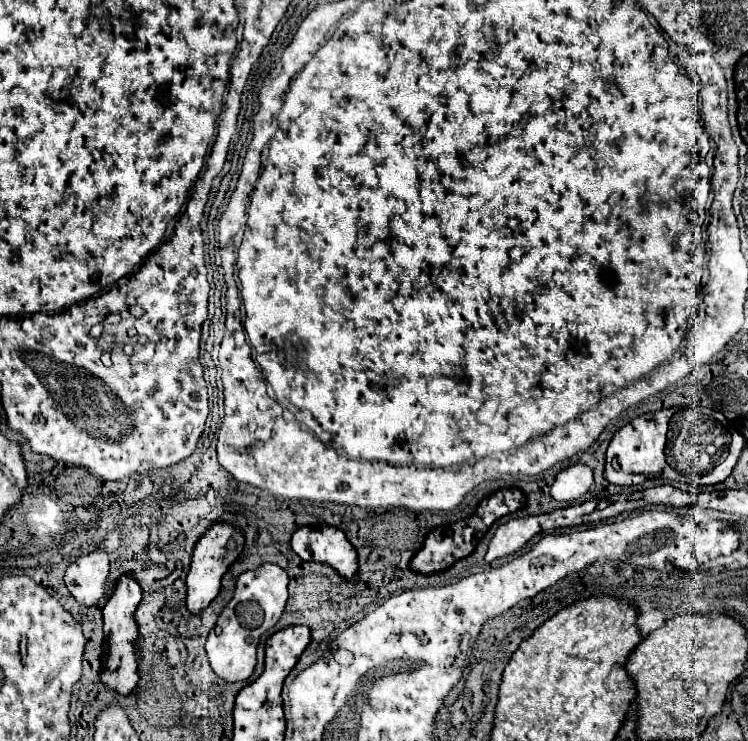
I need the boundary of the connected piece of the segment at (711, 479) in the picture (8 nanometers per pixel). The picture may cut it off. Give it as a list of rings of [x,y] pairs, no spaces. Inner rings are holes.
[[[732,452],[728,454],[728,458],[724,462],[720,462],[720,466],[716,466],[716,470],[712,470],[712,474],[704,474],[704,478],[696,478],[696,484],[700,484],[700,482],[708,482],[708,484],[724,482],[730,476],[730,470],[732,470]]]

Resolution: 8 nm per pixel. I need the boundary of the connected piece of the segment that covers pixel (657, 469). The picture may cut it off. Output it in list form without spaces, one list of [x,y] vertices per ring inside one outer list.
[[[674,408],[642,414],[614,434],[614,438],[606,450],[604,476],[608,482],[618,484],[618,486],[634,486],[634,484],[642,484],[646,478],[656,476],[656,474],[662,474],[672,480],[680,478],[680,474],[676,474],[672,470],[672,466],[668,466],[668,458],[666,458],[668,422],[670,422],[672,414],[674,414]]]

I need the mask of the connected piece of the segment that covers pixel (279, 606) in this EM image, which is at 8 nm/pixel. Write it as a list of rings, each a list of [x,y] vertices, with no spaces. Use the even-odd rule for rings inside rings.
[[[266,562],[256,570],[240,574],[240,578],[236,580],[234,596],[220,612],[216,622],[220,634],[208,634],[206,642],[206,654],[210,666],[220,678],[224,678],[226,682],[240,682],[252,676],[260,636],[280,620],[286,606],[286,598],[288,598],[288,574],[280,566]]]

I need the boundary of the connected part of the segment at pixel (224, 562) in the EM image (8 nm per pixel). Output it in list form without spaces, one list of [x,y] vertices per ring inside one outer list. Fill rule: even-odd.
[[[214,522],[196,542],[194,554],[192,554],[192,564],[190,572],[186,576],[186,586],[188,586],[188,596],[186,596],[186,606],[190,612],[200,612],[204,610],[220,590],[220,580],[228,566],[242,554],[244,550],[244,534],[240,528],[228,524],[228,522]]]

